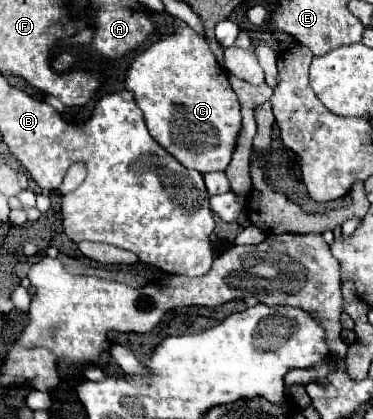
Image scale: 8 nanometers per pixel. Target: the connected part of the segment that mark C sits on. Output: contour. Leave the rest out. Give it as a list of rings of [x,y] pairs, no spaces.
[[[176,20],[174,34],[144,50],[126,74],[126,88],[136,94],[152,138],[176,160],[202,174],[226,170],[242,126],[240,104],[208,42],[190,26]]]

